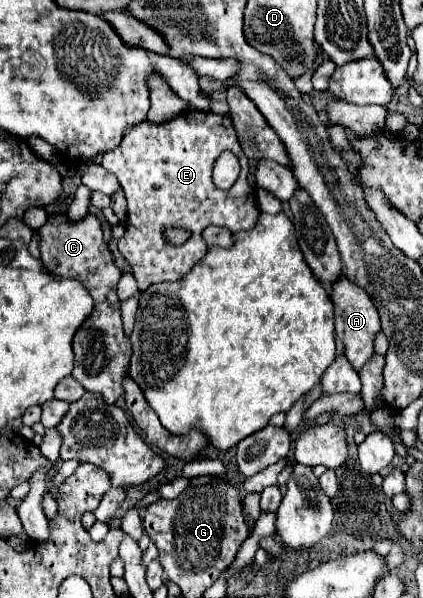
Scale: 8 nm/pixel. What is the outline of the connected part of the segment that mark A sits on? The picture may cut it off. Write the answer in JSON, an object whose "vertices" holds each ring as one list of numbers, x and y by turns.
{"vertices":[[341,276,333,282,333,294,331,294,333,306,335,306,335,334,345,346,345,356,349,358,351,366,359,370,371,356,373,356,373,338,381,330,379,312,369,298,369,294,359,288,355,282,351,282,347,276]]}

